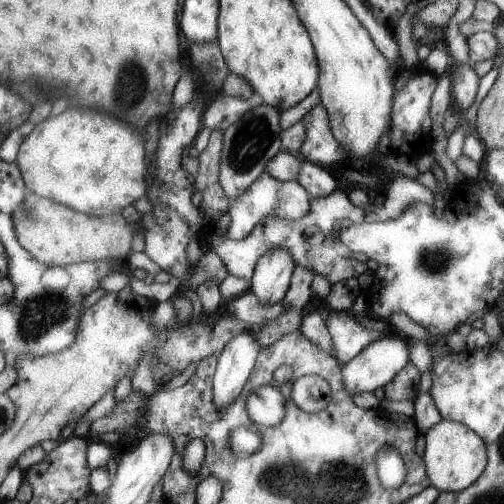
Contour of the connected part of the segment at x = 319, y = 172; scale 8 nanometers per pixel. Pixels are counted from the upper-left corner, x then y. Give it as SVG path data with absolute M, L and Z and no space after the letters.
M302 159L300 170L295 178L313 197L323 197L336 189L337 177L332 176L326 168Z

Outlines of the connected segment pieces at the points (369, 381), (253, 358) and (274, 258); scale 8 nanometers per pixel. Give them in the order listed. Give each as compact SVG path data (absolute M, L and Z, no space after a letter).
M390 331L384 333L381 339L370 343L352 360L343 364L341 373L345 387L350 392L358 394L359 392L374 392L376 388L384 387L394 376L406 372L409 368L411 368L411 362L407 339L401 334Z
M250 330L234 335L217 357L217 368L212 378L213 402L225 408L246 384L257 361L261 344Z
M276 247L265 252L258 259L249 290L266 304L280 302L290 286L296 265L286 249Z

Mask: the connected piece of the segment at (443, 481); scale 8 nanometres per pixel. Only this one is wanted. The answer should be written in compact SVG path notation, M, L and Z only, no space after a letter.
M442 419L427 430L421 441L425 449L425 467L428 469L432 488L438 493L441 491L455 493L468 488L480 478L488 466L488 445L465 424Z

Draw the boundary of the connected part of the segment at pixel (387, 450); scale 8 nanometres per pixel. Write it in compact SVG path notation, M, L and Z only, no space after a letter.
M385 445L377 452L377 472L386 488L398 488L405 482L406 464L396 447Z

